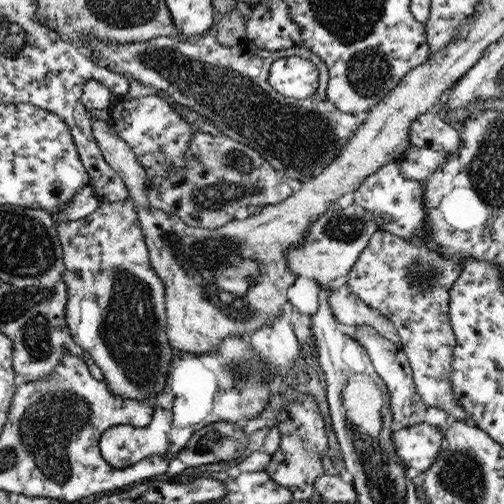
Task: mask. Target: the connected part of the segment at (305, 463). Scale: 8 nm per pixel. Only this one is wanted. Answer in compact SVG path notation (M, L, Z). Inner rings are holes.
M300 395L291 405L290 413L282 410L276 417L281 434L277 451L272 454L266 472L269 477L279 485L292 491L294 501L318 502L321 496L313 489L314 481L324 472L322 469L322 456L328 450L328 439L324 432L322 418L318 414L318 405L311 395Z

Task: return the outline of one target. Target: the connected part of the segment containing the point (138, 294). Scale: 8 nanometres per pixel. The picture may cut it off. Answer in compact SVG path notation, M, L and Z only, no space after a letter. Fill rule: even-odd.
M129 198L116 202L101 201L98 208L92 214L78 220L56 221L55 227L63 250L64 267L66 267L66 270L64 270L64 281L66 281L66 289L68 289L68 302L66 302L65 319L70 328L69 332L74 338L74 343L81 346L91 356L96 366L102 371L102 381L109 386L109 391L113 396L122 397L124 400L134 399L136 401L156 398L166 386L170 363L174 358L175 351L169 344L166 336L167 314L165 310L164 284L162 284L162 280L158 278L157 273L150 264L149 250L147 249L144 233L138 222L133 202Z

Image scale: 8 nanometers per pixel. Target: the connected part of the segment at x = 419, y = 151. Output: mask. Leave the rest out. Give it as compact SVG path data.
M410 145L398 162L400 172L409 179L423 182L445 162L447 155L429 148Z

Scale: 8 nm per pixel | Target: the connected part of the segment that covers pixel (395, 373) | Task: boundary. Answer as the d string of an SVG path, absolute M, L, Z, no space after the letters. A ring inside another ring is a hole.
M368 325L354 327L354 332L355 334L352 338L366 349L371 363L384 379L387 389L390 392L390 407L393 412L393 423L391 427L393 430L397 431L422 423L437 426L441 429L445 428L447 412L438 409L438 407L430 407L422 401L415 387L411 364L401 344L394 345L391 341L384 339L380 333L376 333L372 327L368 327Z

